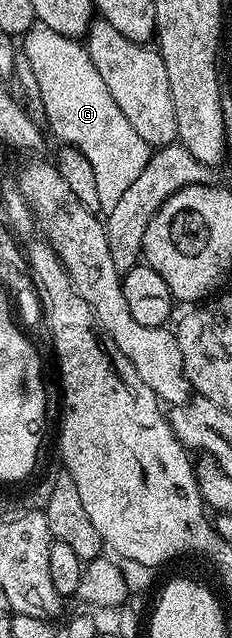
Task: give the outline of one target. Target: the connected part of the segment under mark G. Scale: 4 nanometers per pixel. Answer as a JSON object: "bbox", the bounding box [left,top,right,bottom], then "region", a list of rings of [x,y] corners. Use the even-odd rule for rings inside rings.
{"bbox":[23,23,151,215],"region":[[[35,23],[23,34],[23,41],[25,61],[33,72],[37,93],[41,96],[41,109],[49,120],[48,132],[53,132],[61,145],[75,147],[87,158],[87,163],[91,163],[101,213],[108,215],[115,211],[127,187],[135,183],[139,171],[147,167],[151,147],[135,132],[135,127],[127,123],[127,115],[123,115],[115,99],[111,99],[107,83],[103,83],[99,71],[95,71],[95,63],[91,63],[91,55],[80,40],[59,35],[59,31]]]}

